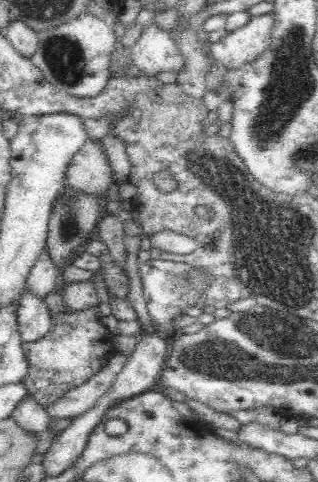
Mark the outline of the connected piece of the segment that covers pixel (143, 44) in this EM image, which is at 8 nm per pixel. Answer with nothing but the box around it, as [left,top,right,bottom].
[130,22,186,78]

